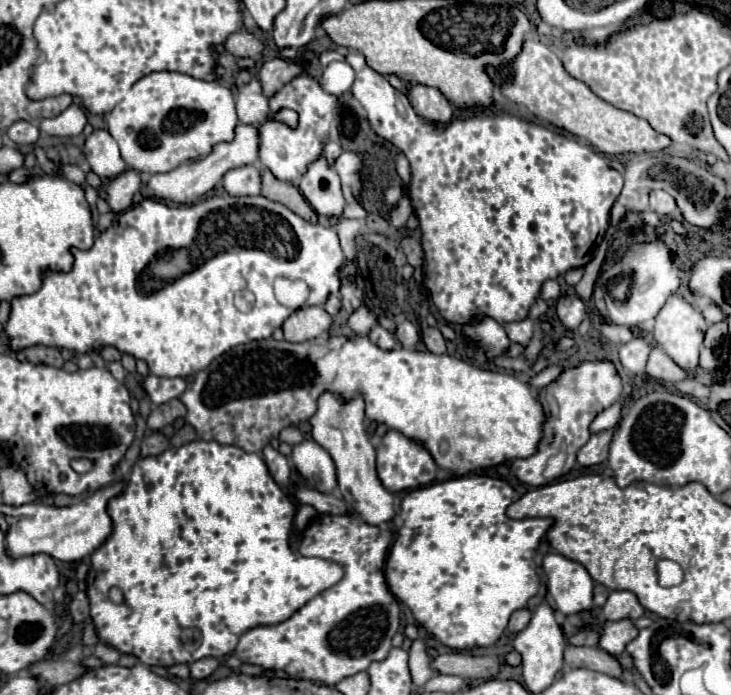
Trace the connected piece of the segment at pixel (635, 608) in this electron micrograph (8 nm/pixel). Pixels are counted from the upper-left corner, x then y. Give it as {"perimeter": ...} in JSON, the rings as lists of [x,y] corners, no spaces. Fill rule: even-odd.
{"perimeter":[[[611,591],[607,603],[603,605],[603,615],[609,621],[621,621],[621,619],[639,619],[645,613],[645,609],[639,605],[637,597],[631,591]]]}

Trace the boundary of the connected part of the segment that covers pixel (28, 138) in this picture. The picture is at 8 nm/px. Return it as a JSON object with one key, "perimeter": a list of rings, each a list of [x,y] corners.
{"perimeter":[[[17,121],[7,129],[7,137],[17,145],[31,145],[39,139],[39,127],[29,121]]]}

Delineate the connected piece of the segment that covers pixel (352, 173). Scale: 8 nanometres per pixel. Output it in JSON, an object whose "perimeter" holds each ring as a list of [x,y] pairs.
{"perimeter":[[[343,151],[341,157],[335,161],[335,171],[337,171],[339,177],[341,177],[343,193],[345,193],[345,199],[347,199],[349,203],[355,201],[355,197],[359,195],[359,189],[361,189],[359,167],[361,167],[361,157],[359,157],[357,153]]]}

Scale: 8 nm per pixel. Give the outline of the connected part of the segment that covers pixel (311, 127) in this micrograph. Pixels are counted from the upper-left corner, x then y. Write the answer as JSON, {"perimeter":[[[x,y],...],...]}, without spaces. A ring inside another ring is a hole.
{"perimeter":[[[309,75],[295,77],[285,87],[281,87],[281,91],[271,95],[269,97],[271,113],[257,127],[257,131],[261,135],[261,147],[259,147],[261,165],[265,169],[269,169],[281,181],[299,183],[301,175],[305,175],[309,163],[313,163],[313,159],[319,159],[323,155],[323,147],[329,139],[331,123],[335,119],[337,103],[339,103],[339,99],[325,93],[321,89],[319,81],[315,77],[309,77]],[[285,107],[297,111],[297,115],[299,115],[297,127],[285,127],[285,123],[277,123],[277,119],[273,119],[277,109],[285,109]]]}

